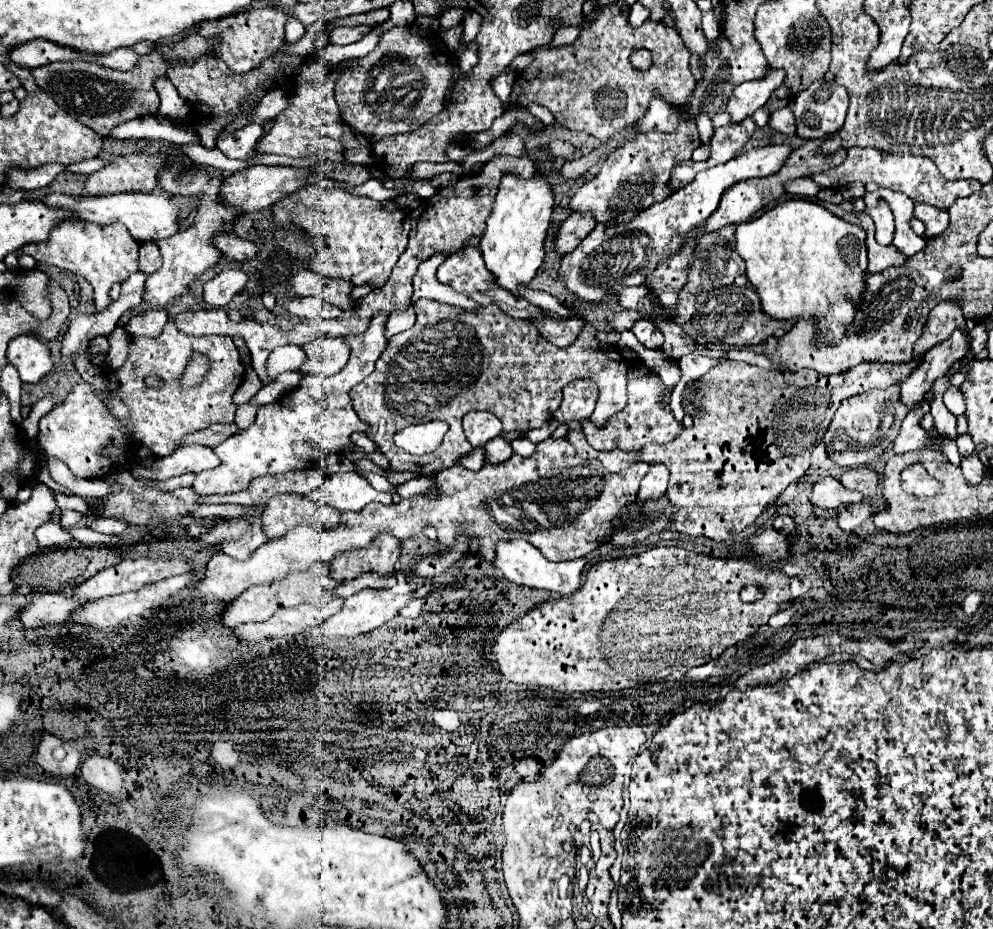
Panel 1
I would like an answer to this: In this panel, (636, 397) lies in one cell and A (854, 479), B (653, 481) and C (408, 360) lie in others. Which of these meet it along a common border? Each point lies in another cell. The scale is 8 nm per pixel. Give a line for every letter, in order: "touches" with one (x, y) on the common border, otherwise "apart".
A: apart
B: apart
C: touches (616, 411)

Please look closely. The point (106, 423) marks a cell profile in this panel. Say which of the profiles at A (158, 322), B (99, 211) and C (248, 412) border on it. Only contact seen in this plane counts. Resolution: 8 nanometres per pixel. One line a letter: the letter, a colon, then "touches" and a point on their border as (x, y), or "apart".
A: touches (150, 335)
B: apart
C: touches (235, 414)

